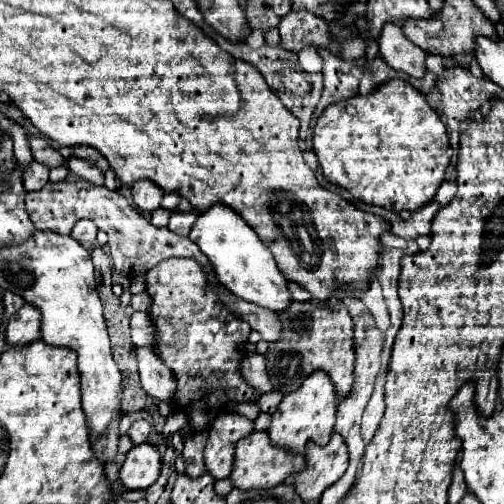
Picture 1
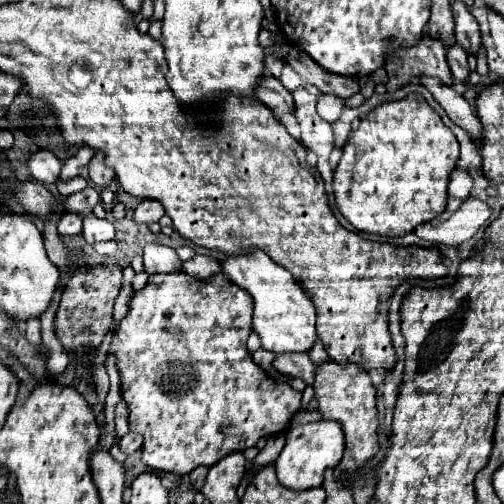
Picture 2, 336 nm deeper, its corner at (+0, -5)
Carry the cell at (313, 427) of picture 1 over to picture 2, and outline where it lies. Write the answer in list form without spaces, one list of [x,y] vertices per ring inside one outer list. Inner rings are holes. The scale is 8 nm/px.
[[[319,420],[319,422],[311,422],[303,426],[293,426],[287,430],[285,436],[287,436],[285,448],[275,462],[279,482],[291,490],[321,486],[325,468],[335,468],[341,460],[341,452],[345,444],[341,424],[337,420]]]

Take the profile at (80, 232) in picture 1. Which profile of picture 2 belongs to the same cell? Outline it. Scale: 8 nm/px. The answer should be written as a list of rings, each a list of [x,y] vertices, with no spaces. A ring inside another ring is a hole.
[[[87,216],[83,220],[83,232],[81,236],[85,238],[87,244],[97,244],[97,242],[105,242],[105,240],[113,240],[115,236],[115,230],[113,230],[113,224],[109,220],[101,220],[101,218],[95,218],[95,216]]]

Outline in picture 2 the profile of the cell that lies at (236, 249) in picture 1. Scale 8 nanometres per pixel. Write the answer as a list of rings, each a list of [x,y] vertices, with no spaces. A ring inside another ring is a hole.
[[[251,248],[245,254],[227,256],[221,262],[221,272],[229,276],[237,286],[245,288],[253,296],[253,330],[261,336],[261,346],[279,352],[307,352],[315,340],[315,308],[303,288],[293,276],[275,264],[259,248]]]

